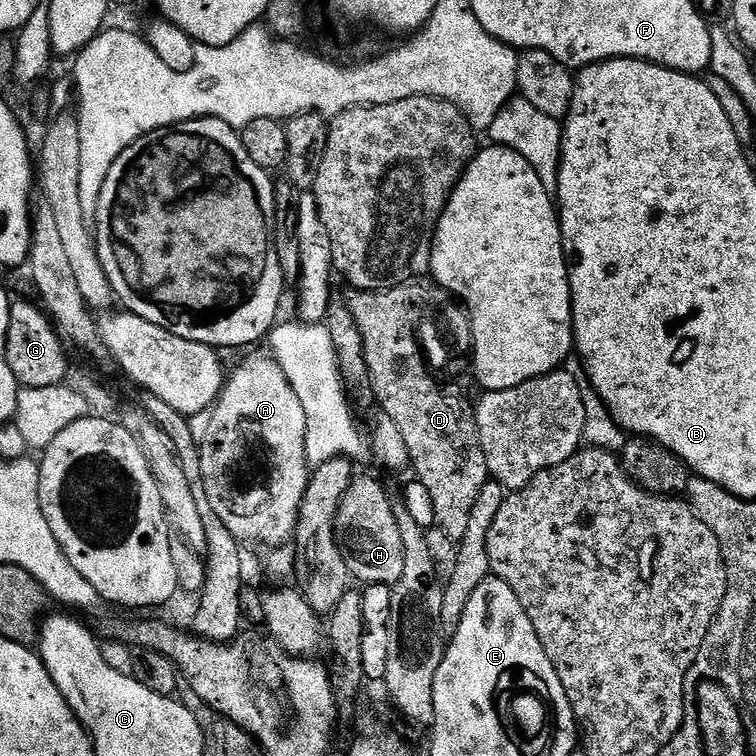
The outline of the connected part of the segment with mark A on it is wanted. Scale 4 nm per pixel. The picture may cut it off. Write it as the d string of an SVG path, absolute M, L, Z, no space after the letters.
M268 354L248 356L233 372L231 369L224 391L220 393L208 418L199 448L206 495L215 513L239 542L253 540L263 546L280 546L291 541L310 475L306 454L308 423L302 402L298 402L286 374L275 359Z

